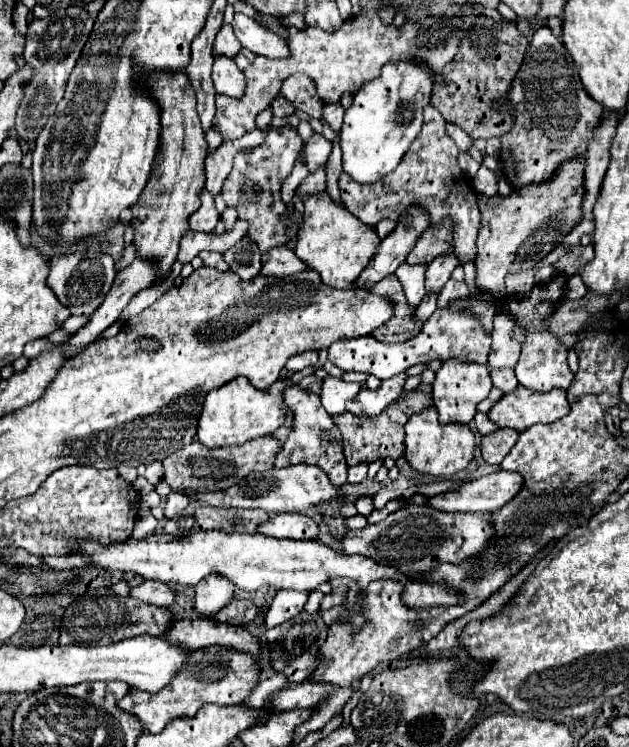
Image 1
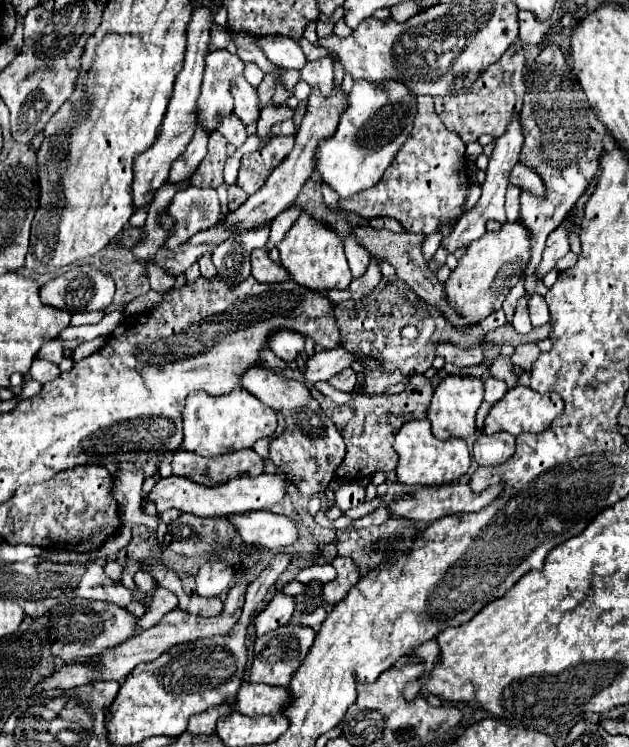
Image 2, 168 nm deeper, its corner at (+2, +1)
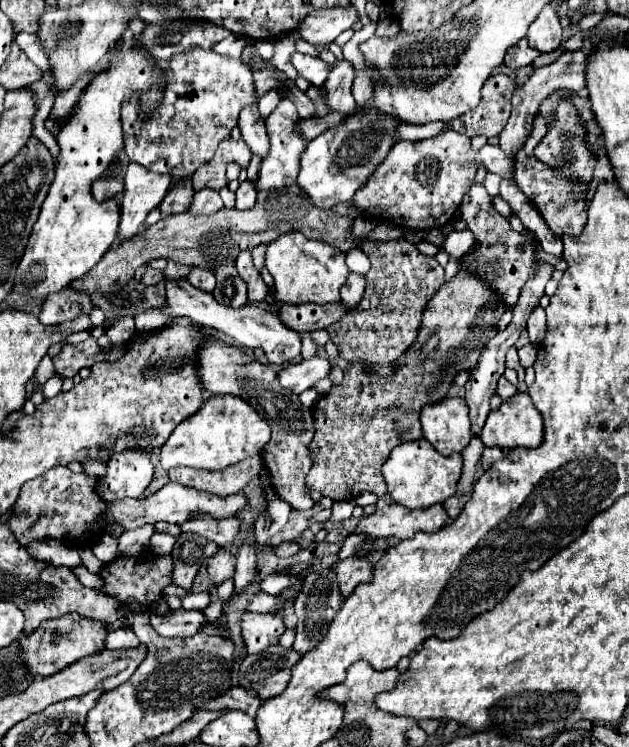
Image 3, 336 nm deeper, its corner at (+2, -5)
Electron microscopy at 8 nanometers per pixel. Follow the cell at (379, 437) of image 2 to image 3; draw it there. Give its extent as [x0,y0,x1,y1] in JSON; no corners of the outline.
[306,273,504,501]

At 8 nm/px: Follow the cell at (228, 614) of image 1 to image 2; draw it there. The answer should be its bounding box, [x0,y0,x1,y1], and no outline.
[174,587,222,617]

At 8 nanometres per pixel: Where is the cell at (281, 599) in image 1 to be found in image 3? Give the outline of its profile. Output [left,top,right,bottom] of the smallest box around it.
[242,613,286,653]

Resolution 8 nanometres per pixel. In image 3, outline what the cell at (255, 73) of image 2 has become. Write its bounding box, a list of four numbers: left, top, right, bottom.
[254,69,282,97]

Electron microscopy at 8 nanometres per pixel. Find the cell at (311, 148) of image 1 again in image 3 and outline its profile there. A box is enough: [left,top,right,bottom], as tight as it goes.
[322,61,356,111]

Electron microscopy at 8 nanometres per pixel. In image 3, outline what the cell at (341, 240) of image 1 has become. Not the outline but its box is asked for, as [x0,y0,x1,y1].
[266,233,348,303]

